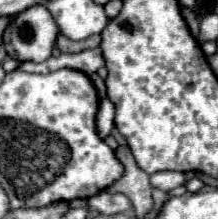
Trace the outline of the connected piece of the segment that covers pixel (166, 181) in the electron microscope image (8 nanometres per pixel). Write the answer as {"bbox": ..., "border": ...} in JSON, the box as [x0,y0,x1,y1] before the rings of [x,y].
{"bbox":[151,171,185,193],"border":[[[159,171],[159,173],[151,175],[151,185],[165,193],[173,191],[175,187],[181,187],[183,183],[185,183],[185,177],[177,171]]]}

